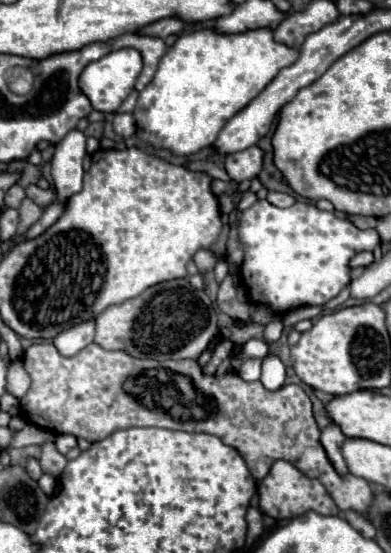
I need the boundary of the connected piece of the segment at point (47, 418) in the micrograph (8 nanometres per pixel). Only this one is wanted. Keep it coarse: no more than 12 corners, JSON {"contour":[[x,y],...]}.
{"contour":[[34,344],[26,420],[88,442],[132,426],[214,434],[256,480],[276,460],[368,518],[312,402],[196,360]]}

